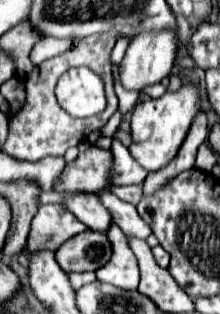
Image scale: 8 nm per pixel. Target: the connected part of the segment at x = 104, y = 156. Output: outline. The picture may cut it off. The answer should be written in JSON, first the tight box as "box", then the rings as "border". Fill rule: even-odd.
{"box":[57,147,111,193],"border":[[[89,147],[79,153],[75,161],[69,161],[57,179],[57,191],[83,191],[95,193],[99,189],[109,187],[111,175],[111,151]]]}

